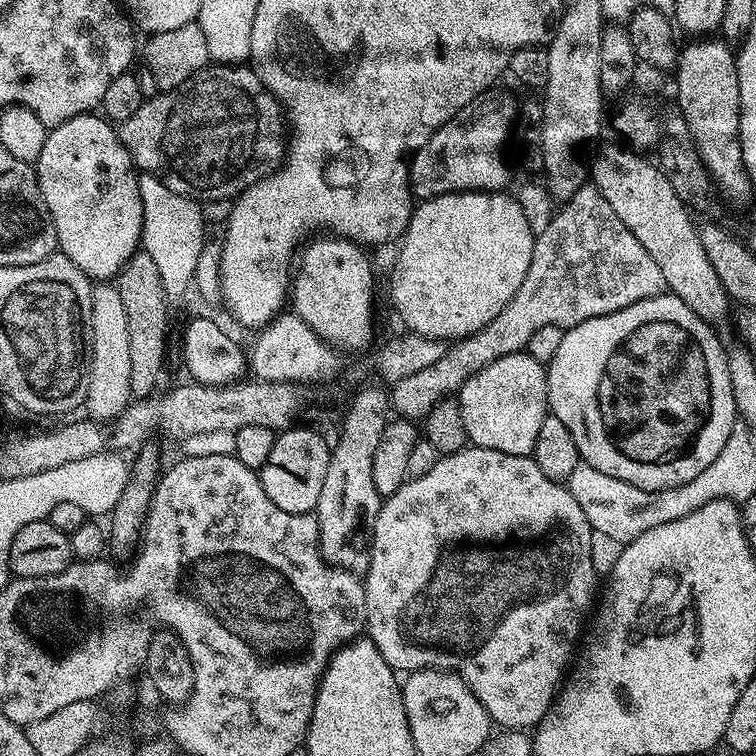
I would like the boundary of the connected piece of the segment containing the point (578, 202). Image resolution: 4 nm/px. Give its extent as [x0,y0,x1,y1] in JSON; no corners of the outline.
[390,186,666,422]

